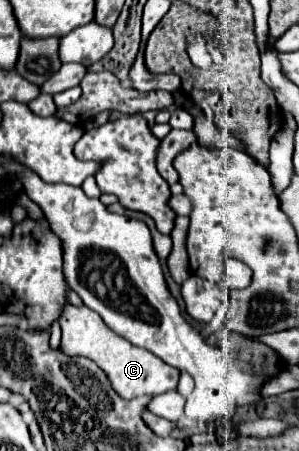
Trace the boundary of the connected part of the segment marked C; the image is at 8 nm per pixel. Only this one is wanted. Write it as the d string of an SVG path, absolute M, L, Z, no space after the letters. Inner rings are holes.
M67 305L63 311L63 317L59 321L63 339L61 339L61 351L67 353L69 357L87 357L103 369L111 381L111 387L119 393L123 399L133 399L139 395L155 397L161 393L167 393L177 387L181 371L163 363L159 357L149 353L147 349L135 347L117 333L113 333L105 321L91 309L87 307L73 307Z

